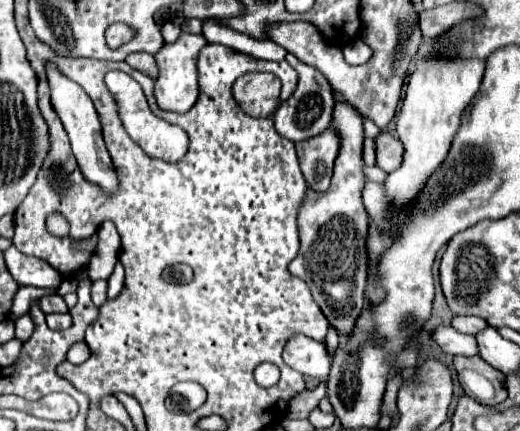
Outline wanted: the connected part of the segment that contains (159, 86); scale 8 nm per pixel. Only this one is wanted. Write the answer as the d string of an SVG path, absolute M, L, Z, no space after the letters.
M181 32L181 36L175 42L165 42L163 48L155 54L155 62L159 68L159 76L155 82L155 100L157 106L161 110L169 110L169 112L177 112L177 114L185 114L187 110L191 110L191 106L197 100L197 68L195 68L195 60L199 50L207 44L207 40L201 34L189 34L189 32Z

